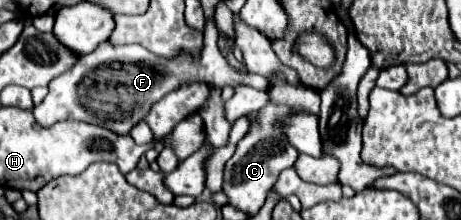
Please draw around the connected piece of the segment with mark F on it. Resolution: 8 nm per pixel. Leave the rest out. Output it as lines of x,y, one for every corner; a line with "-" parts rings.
215,21
205,25
203,49
195,57
191,53
179,53
173,59
165,59
153,55
141,45
113,45
105,41
93,53
83,55
69,71
61,73
49,83
49,93
41,105
33,109
39,125
53,125
63,119
79,119
93,125
103,125
119,135
127,135
137,123
141,123
149,109
161,101
171,91
191,85
191,83
207,83
207,85
235,85
235,81
243,81
259,91
269,89
269,81
255,73
239,73
235,71
227,59
219,53
217,47
217,29

